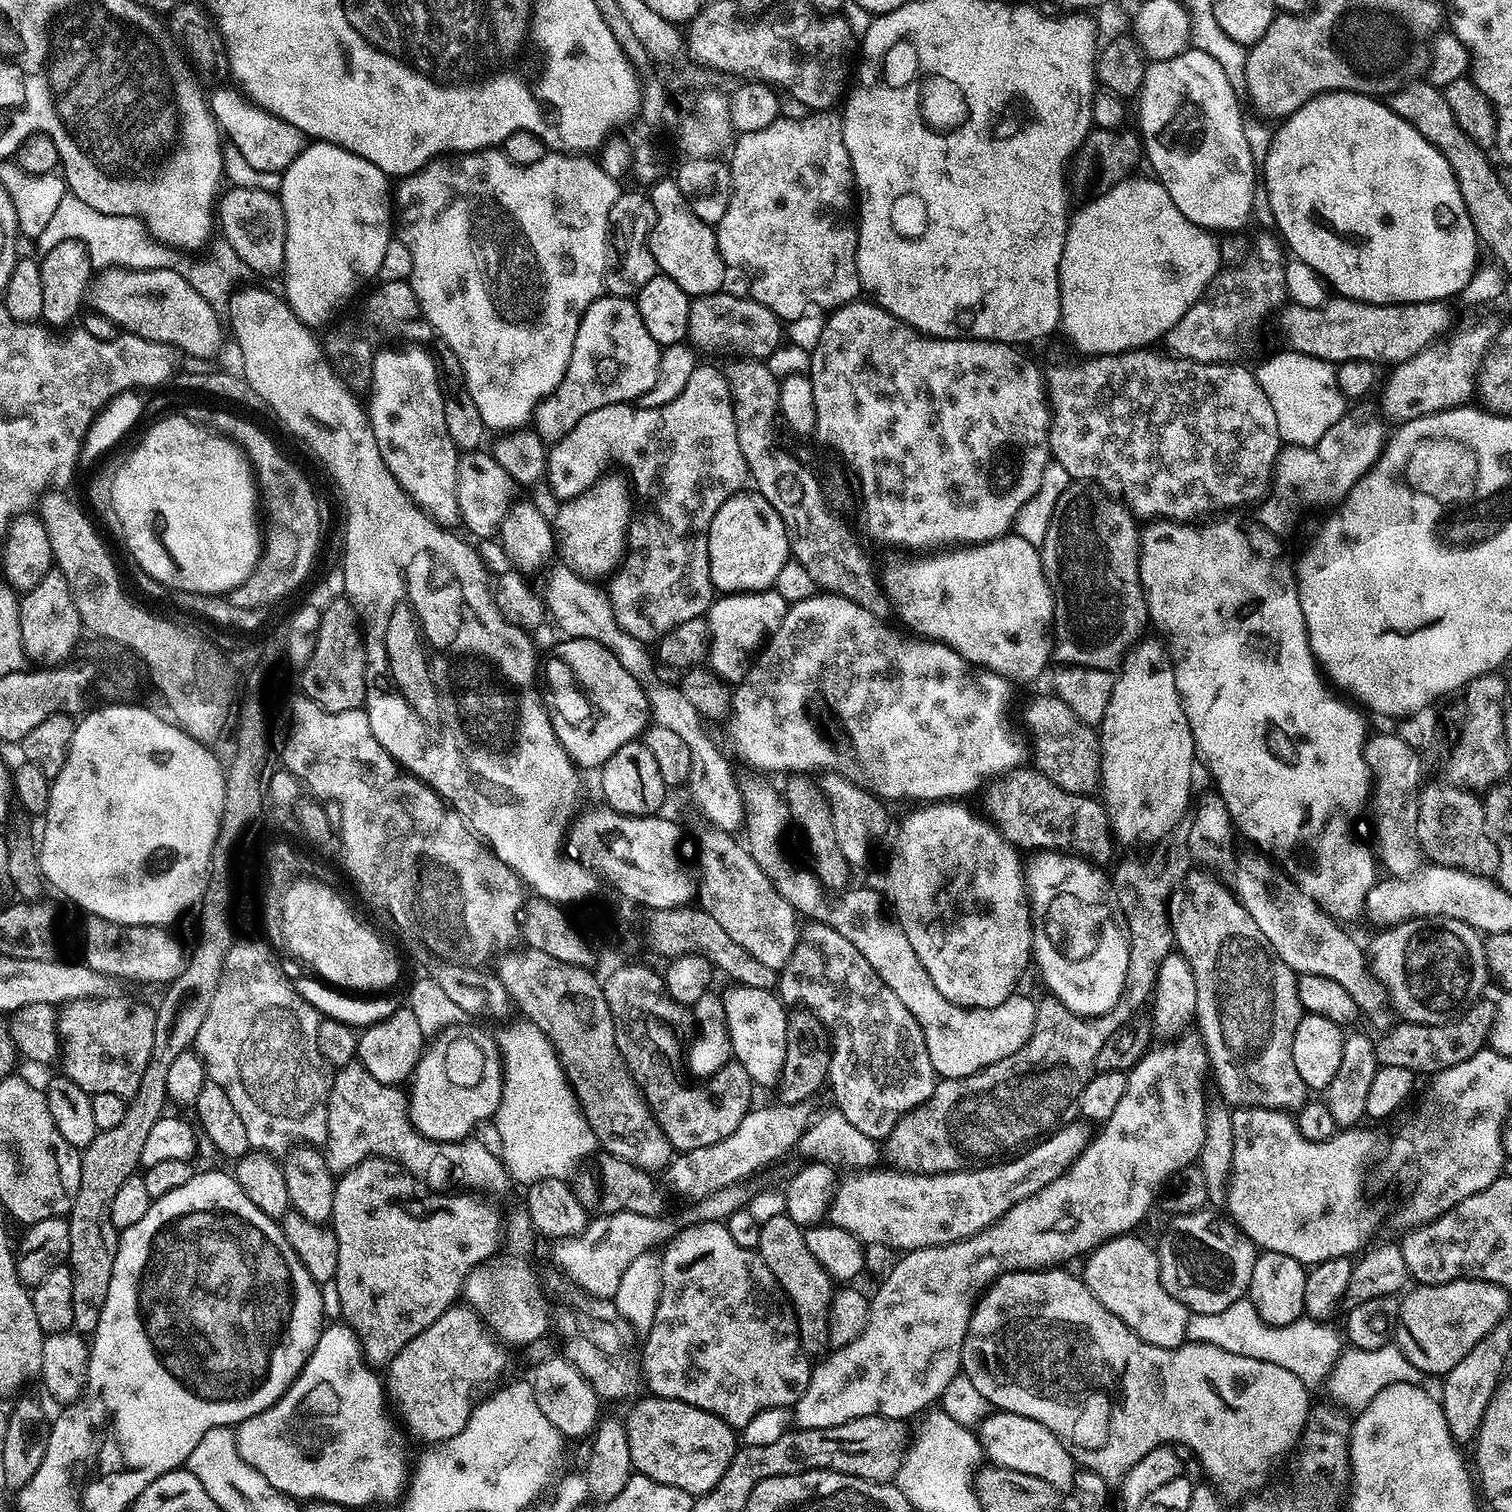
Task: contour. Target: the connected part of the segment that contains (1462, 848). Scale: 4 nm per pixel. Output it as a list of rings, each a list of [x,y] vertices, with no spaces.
[[[1447,782],[1426,788],[1419,793],[1416,804],[1416,842],[1419,851],[1428,852],[1429,861],[1447,864],[1449,868],[1460,868],[1476,876],[1495,877],[1498,846],[1484,825],[1483,799],[1475,791],[1456,788]]]

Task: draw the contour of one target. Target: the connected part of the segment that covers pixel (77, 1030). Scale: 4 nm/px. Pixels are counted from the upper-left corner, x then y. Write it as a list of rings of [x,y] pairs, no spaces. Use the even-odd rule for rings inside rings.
[[[100,996],[71,1000],[61,1007],[57,1015],[57,1035],[60,1045],[60,1063],[63,1075],[71,1078],[89,1095],[94,1093],[118,1094],[124,1099],[132,1097],[138,1090],[143,1071],[154,1042],[156,1011],[126,996]]]

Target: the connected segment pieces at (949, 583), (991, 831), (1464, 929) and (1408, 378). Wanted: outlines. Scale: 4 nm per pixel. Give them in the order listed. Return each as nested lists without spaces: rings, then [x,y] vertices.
[[[1005,534],[1003,536],[999,536],[997,540],[988,540],[984,544],[969,544],[967,546],[956,546],[953,552],[946,552],[950,550],[936,550],[933,556],[924,556],[928,554],[920,554],[917,560],[892,560],[888,565],[884,568],[884,576],[882,572],[882,589],[884,591],[884,595],[888,597],[888,602],[891,608],[891,611],[896,611],[898,615],[900,615],[900,620],[905,624],[903,627],[907,629],[909,633],[915,634],[917,637],[923,638],[925,640],[935,640],[939,643],[945,644],[946,646],[950,646],[954,649],[958,654],[962,654],[962,658],[966,658],[970,661],[971,664],[976,664],[980,668],[986,668],[990,672],[997,672],[998,675],[1007,678],[1009,681],[1015,682],[1015,680],[1036,680],[1040,675],[1045,675],[1046,669],[1050,664],[1050,657],[1052,655],[1052,646],[1054,643],[1053,637],[1050,633],[1053,631],[1054,625],[1052,623],[1052,615],[1054,614],[1054,598],[1052,597],[1052,591],[1050,590],[1050,586],[1046,582],[1046,578],[1044,577],[1044,567],[1042,566],[1042,562],[1040,561],[1040,549],[1034,547],[1030,542],[1026,542],[1026,538],[1022,538],[1021,536],[1017,536],[1015,534]]]
[[[930,802],[930,803],[927,803],[927,804],[926,804],[926,806],[927,806],[927,807],[926,807],[926,808],[922,808],[922,809],[920,809],[920,810],[919,810],[919,811],[918,811],[918,812],[912,812],[912,813],[910,813],[910,814],[909,814],[909,816],[908,816],[908,817],[906,817],[906,818],[905,818],[905,820],[904,820],[904,821],[902,821],[902,822],[901,822],[901,824],[900,824],[900,837],[898,837],[898,838],[897,838],[897,840],[896,840],[896,853],[894,853],[894,854],[893,854],[893,856],[892,856],[892,861],[890,861],[890,862],[889,862],[889,864],[888,864],[888,892],[889,892],[889,894],[890,894],[890,895],[892,895],[892,904],[891,904],[891,900],[890,900],[890,908],[891,908],[891,911],[892,911],[892,912],[893,912],[893,913],[894,913],[894,919],[895,919],[895,921],[896,921],[896,923],[897,923],[897,924],[899,924],[899,926],[900,926],[900,928],[901,928],[901,930],[902,930],[902,931],[904,931],[904,933],[905,933],[905,934],[906,934],[906,938],[910,938],[910,946],[914,946],[914,954],[918,954],[918,962],[922,962],[922,966],[926,966],[926,974],[930,974],[930,982],[934,982],[934,986],[938,986],[938,991],[939,991],[939,992],[941,992],[941,993],[942,993],[942,998],[950,998],[950,1002],[954,1002],[954,1003],[955,1003],[955,1004],[957,1004],[957,1005],[958,1005],[958,1006],[962,1006],[962,1007],[963,1007],[963,1008],[989,1008],[989,1007],[990,1007],[990,1006],[998,1006],[998,1005],[999,1005],[999,1004],[1001,1004],[1001,1003],[1002,1003],[1002,1002],[1006,1002],[1006,998],[1010,998],[1010,997],[1011,997],[1011,996],[1012,996],[1012,995],[1013,995],[1013,994],[1014,994],[1014,993],[1015,993],[1015,992],[1016,992],[1016,991],[1017,991],[1017,988],[1016,988],[1016,983],[1018,983],[1018,982],[1019,982],[1019,980],[1020,980],[1020,979],[1022,979],[1022,978],[1023,978],[1023,976],[1024,976],[1024,971],[1026,971],[1026,970],[1027,970],[1027,968],[1028,968],[1028,964],[1029,964],[1029,968],[1030,968],[1030,961],[1031,961],[1031,960],[1032,960],[1032,920],[1031,920],[1031,913],[1030,913],[1030,912],[1029,912],[1029,910],[1028,910],[1028,897],[1027,897],[1027,895],[1026,895],[1026,885],[1025,885],[1025,882],[1024,882],[1024,869],[1025,869],[1025,865],[1024,865],[1024,864],[1023,864],[1023,863],[1022,863],[1022,856],[1021,856],[1021,853],[1020,853],[1020,852],[1019,852],[1019,851],[1018,851],[1018,849],[1017,849],[1017,847],[1016,847],[1016,845],[1014,845],[1014,844],[1012,844],[1012,843],[1011,843],[1011,842],[1010,842],[1010,841],[1008,841],[1008,840],[1007,840],[1007,839],[1006,839],[1006,838],[1005,838],[1005,837],[1004,837],[1004,835],[1002,835],[1002,833],[1001,833],[1001,832],[1000,832],[1000,830],[999,830],[999,828],[997,828],[997,827],[996,827],[996,825],[995,825],[995,824],[993,824],[993,823],[992,823],[992,821],[991,821],[991,820],[989,820],[989,819],[987,819],[987,818],[985,818],[985,817],[984,817],[984,816],[983,816],[983,815],[980,815],[980,816],[981,816],[981,817],[980,817],[980,816],[975,816],[975,814],[974,814],[974,813],[972,813],[972,812],[971,812],[971,810],[970,810],[970,809],[968,809],[968,808],[963,808],[963,806],[962,806],[962,805],[960,805],[960,804],[963,804],[963,803],[960,803],[960,802]]]
[[[1417,916],[1392,928],[1375,933],[1372,945],[1367,945],[1370,969],[1377,982],[1384,988],[1390,1004],[1396,1007],[1401,1021],[1410,1024],[1444,1024],[1457,1019],[1476,1000],[1485,995],[1484,987],[1490,984],[1488,959],[1484,949],[1486,940],[1466,922],[1445,916]]]
[[[1468,328],[1465,332],[1460,332],[1457,336],[1449,335],[1447,337],[1448,344],[1445,342],[1437,342],[1430,348],[1423,348],[1418,354],[1414,354],[1414,358],[1410,358],[1406,362],[1395,365],[1391,369],[1392,372],[1388,376],[1388,381],[1379,389],[1380,392],[1380,408],[1378,412],[1385,421],[1403,422],[1405,420],[1413,420],[1414,418],[1422,418],[1429,416],[1435,412],[1445,412],[1448,408],[1458,408],[1469,403],[1468,400],[1474,396],[1474,381],[1477,379],[1480,367],[1480,361],[1485,352],[1488,350],[1490,343],[1490,332],[1484,328]]]

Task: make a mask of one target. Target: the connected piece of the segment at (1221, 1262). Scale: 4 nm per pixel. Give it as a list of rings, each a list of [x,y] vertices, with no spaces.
[[[1208,1211],[1172,1216],[1168,1229],[1161,1234],[1160,1244],[1158,1243],[1162,1286],[1166,1286],[1166,1294],[1178,1298],[1178,1302],[1185,1304],[1192,1314],[1222,1314],[1226,1306],[1245,1299],[1258,1255],[1255,1242],[1232,1219]]]

